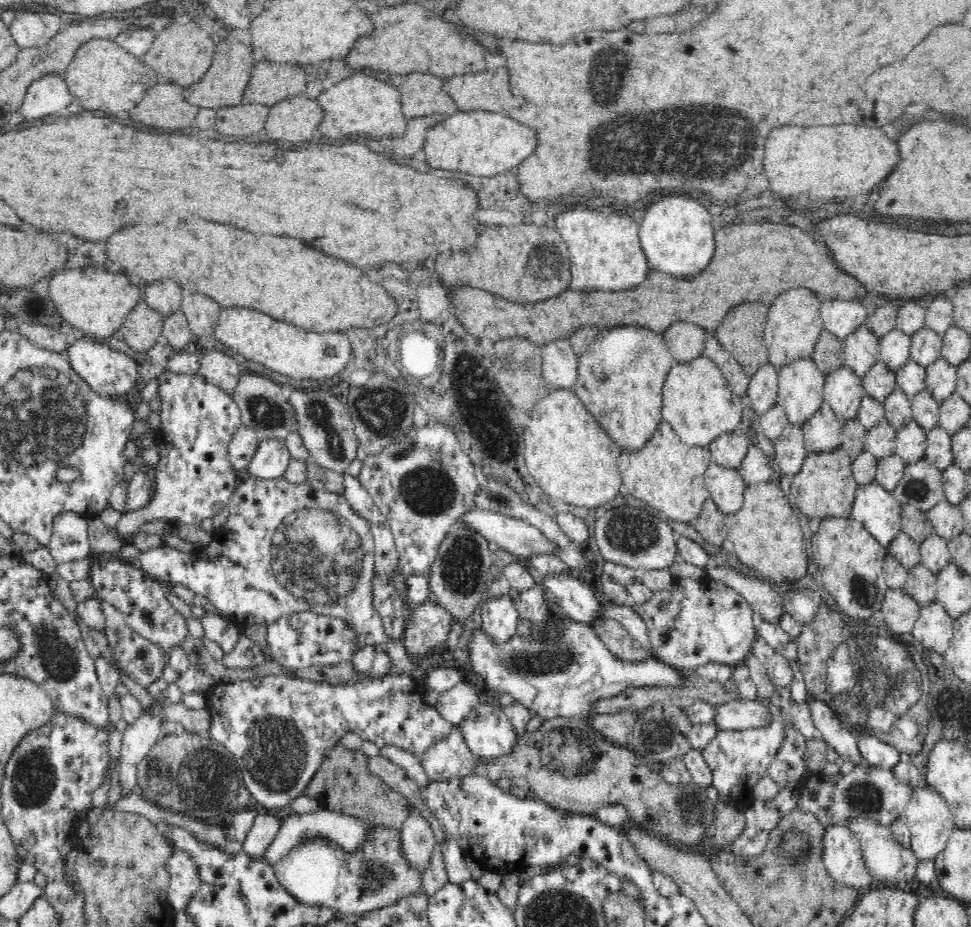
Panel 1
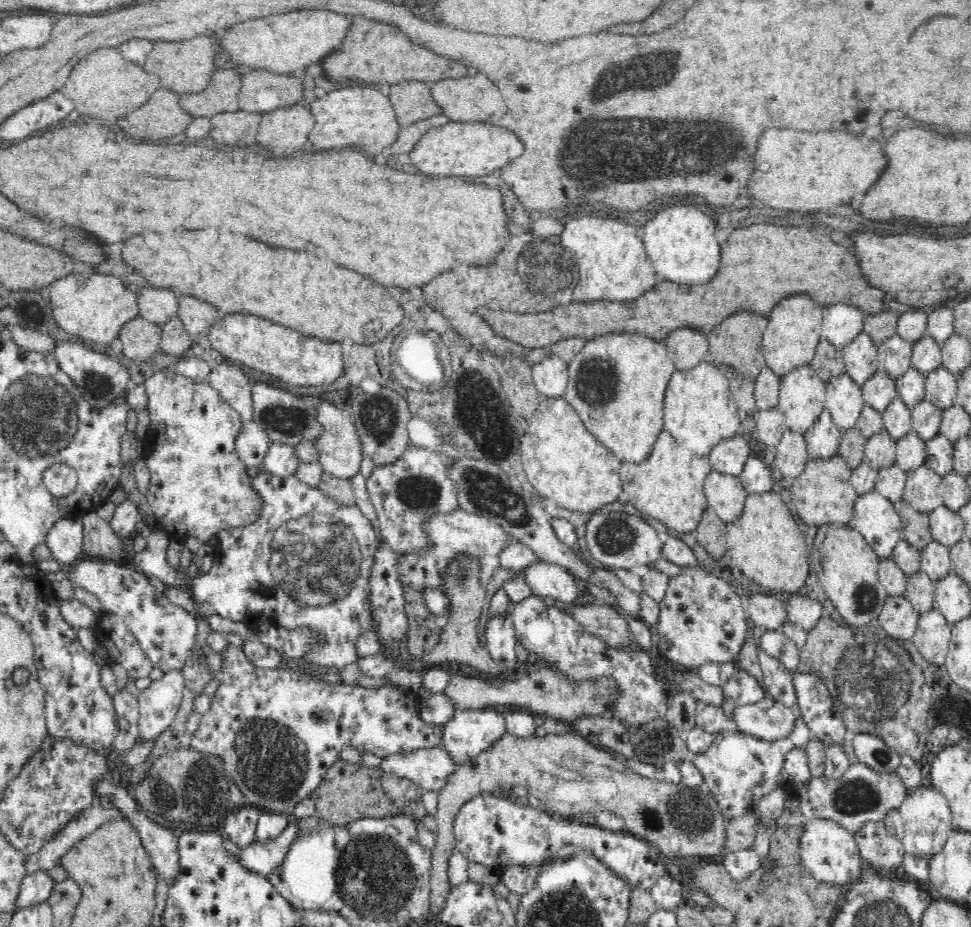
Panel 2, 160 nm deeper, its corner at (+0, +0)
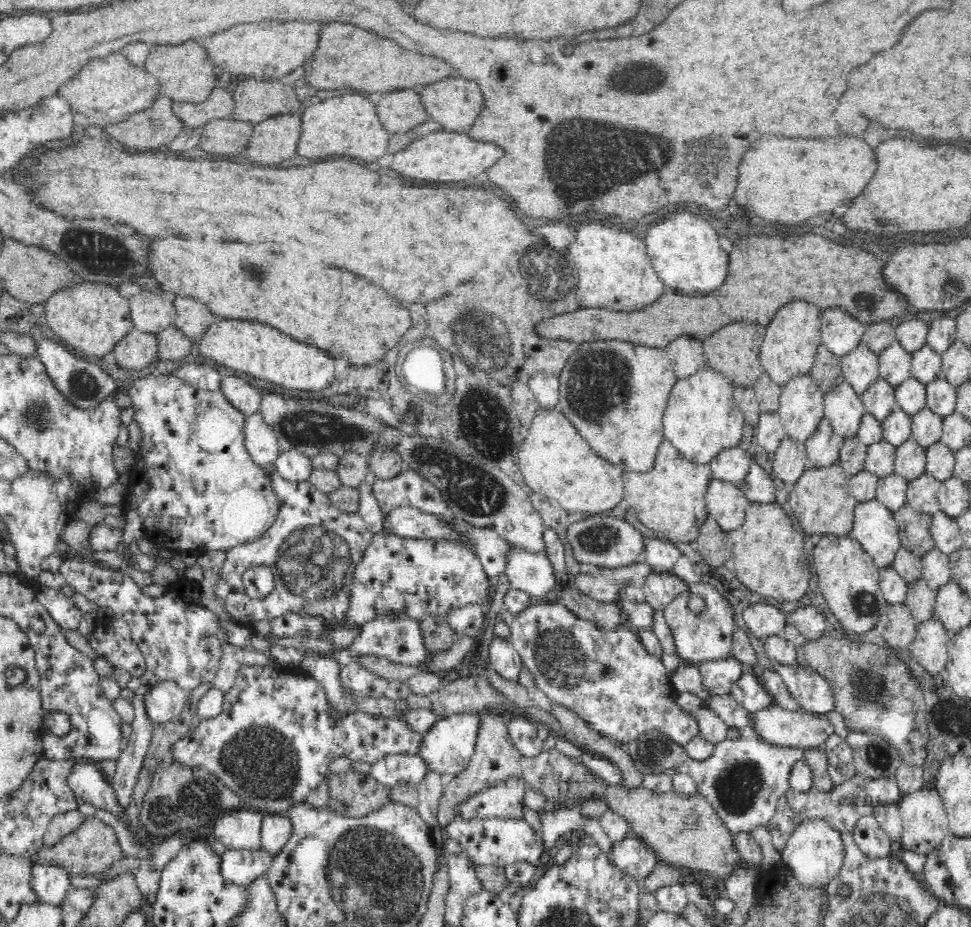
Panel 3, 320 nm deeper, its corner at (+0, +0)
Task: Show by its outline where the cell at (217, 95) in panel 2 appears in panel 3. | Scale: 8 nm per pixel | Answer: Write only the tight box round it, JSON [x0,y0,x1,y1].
[172,84,235,128]

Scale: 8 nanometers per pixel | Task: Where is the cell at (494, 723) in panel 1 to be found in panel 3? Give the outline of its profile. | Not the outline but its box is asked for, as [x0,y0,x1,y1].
[418,713,482,774]

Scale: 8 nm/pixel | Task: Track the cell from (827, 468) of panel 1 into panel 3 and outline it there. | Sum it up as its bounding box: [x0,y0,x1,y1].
[789,462,857,534]

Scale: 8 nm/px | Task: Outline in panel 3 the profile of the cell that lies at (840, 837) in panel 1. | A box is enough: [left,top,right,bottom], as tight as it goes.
[781,818,846,888]

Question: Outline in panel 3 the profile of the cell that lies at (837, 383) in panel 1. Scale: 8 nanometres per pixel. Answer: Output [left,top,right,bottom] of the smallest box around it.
[823,379,865,438]

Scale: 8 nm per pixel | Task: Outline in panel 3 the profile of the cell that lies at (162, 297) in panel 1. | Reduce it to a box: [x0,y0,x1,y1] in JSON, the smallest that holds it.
[129,287,177,333]

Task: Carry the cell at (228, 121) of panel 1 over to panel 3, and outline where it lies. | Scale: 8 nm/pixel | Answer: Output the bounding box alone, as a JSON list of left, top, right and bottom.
[198,118,252,156]

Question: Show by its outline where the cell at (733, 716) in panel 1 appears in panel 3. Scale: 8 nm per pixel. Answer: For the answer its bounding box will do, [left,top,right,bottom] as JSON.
[747,703,835,750]

